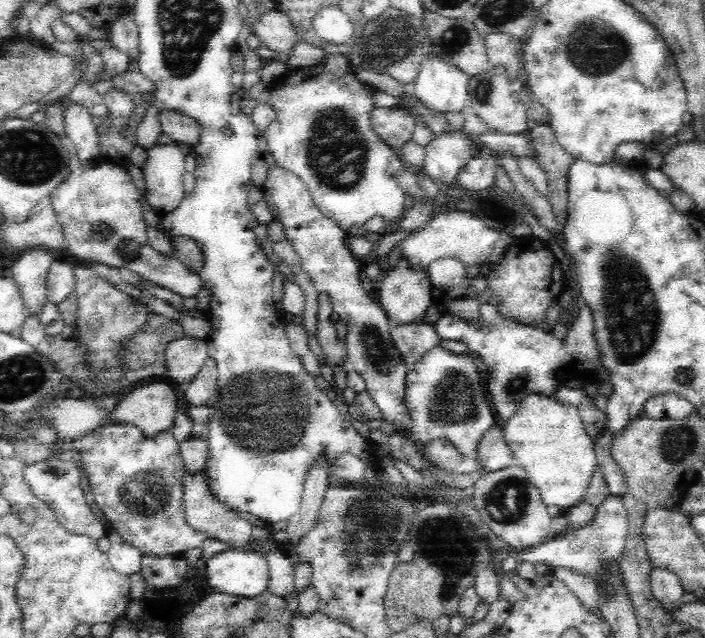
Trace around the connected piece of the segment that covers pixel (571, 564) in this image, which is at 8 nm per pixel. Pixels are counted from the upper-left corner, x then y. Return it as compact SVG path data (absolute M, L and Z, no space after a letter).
M608 496L600 506L598 506L598 512L592 520L592 524L588 526L582 526L582 528L568 528L566 532L562 534L556 534L552 536L548 542L540 544L540 546L534 546L526 552L520 554L520 560L526 562L526 564L546 564L550 566L552 570L558 570L558 568L566 568L574 574L580 574L580 576L586 576L588 580L592 580L596 584L596 590L600 594L600 598L604 598L606 602L612 602L616 598L628 598L630 602L630 592L628 592L628 576L624 572L624 566L626 566L626 560L628 560L628 536L630 536L630 522L628 522L628 510L626 510L626 502L624 498L620 496Z

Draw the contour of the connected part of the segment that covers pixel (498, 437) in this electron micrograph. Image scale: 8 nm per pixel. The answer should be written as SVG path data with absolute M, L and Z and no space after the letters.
M494 426L484 436L484 442L480 442L480 454L478 454L480 468L486 474L494 474L494 472L510 468L512 460L514 460L514 454L510 452L510 448L506 444L504 428Z

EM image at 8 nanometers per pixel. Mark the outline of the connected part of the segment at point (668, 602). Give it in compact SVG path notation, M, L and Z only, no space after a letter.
M654 568L650 572L650 586L652 586L652 596L656 602L662 604L662 608L670 614L680 614L686 606L684 602L684 586L680 582L680 576L664 570L664 568Z

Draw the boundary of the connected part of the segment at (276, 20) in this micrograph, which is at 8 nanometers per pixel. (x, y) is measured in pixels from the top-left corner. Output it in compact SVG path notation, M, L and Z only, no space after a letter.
M276 10L260 12L252 24L252 34L262 42L262 46L272 48L276 54L280 52L290 52L296 46L296 38L290 26L290 20Z

